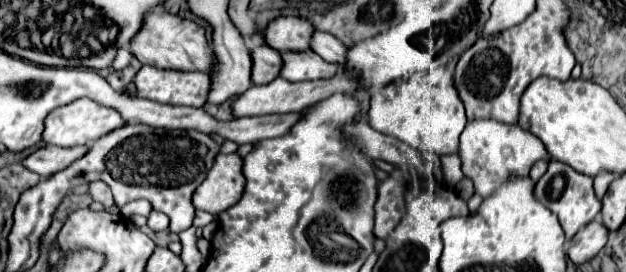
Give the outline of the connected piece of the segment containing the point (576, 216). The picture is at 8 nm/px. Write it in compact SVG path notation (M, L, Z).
M556 160L550 162L546 174L536 182L538 200L558 216L568 242L580 228L584 228L588 222L592 222L596 218L596 214L600 212L600 200L596 198L592 184L594 184L592 176L582 176L582 174L574 172L574 168L570 168L568 164L562 164Z

